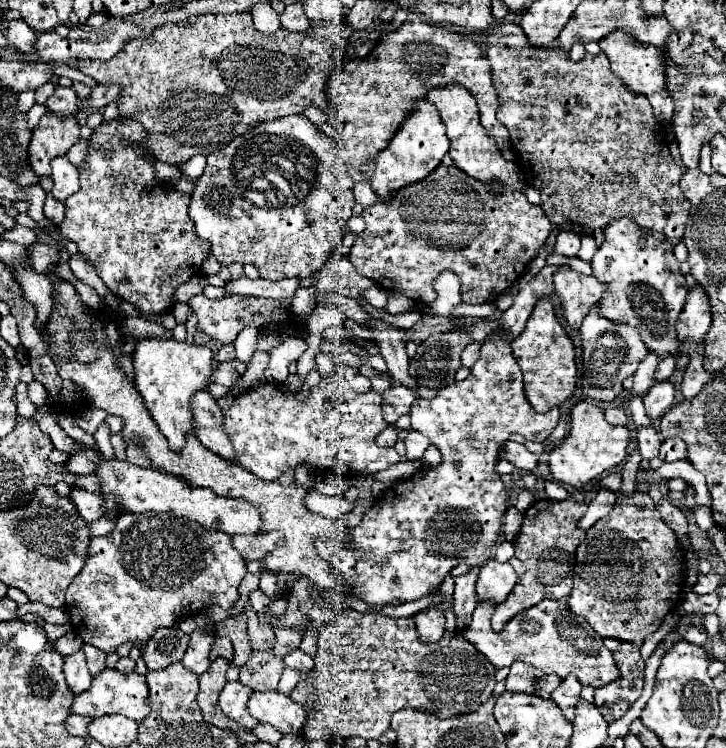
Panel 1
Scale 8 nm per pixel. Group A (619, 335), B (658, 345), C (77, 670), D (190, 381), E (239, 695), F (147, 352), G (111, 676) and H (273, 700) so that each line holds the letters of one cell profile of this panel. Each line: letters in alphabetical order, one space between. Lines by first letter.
A
B
C
D F
E
G
H

